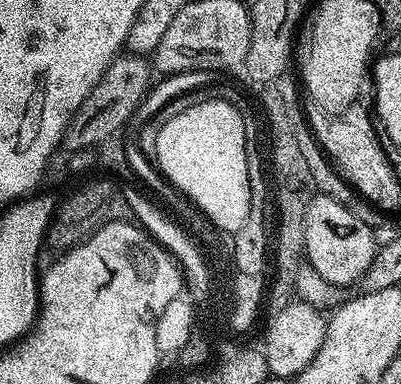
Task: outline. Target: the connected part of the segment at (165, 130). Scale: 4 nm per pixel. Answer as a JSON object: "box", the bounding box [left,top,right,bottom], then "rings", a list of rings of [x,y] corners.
{"box":[154,100,252,234],"rings":[[[200,100],[174,113],[156,136],[154,160],[165,180],[181,197],[189,196],[214,227],[233,234],[247,222],[252,208],[246,130],[242,114],[228,100]]]}

